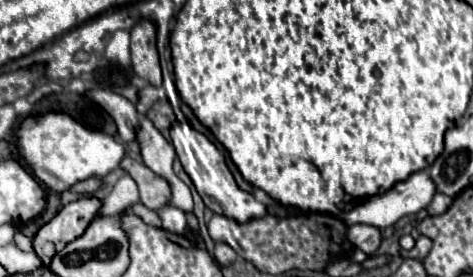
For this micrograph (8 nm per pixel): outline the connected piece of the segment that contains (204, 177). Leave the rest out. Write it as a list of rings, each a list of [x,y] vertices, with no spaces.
[[[176,121],[170,130],[171,143],[177,149],[177,157],[179,161],[183,163],[187,175],[191,177],[191,181],[195,183],[201,199],[205,201],[205,205],[213,211],[213,213],[219,213],[219,215],[225,215],[225,217],[231,217],[239,223],[243,221],[249,221],[249,219],[255,219],[255,217],[263,217],[267,211],[265,211],[265,205],[255,201],[255,197],[247,191],[241,191],[225,163],[225,157],[223,153],[211,143],[207,141],[205,135],[201,135],[199,131],[196,131],[187,121]]]

